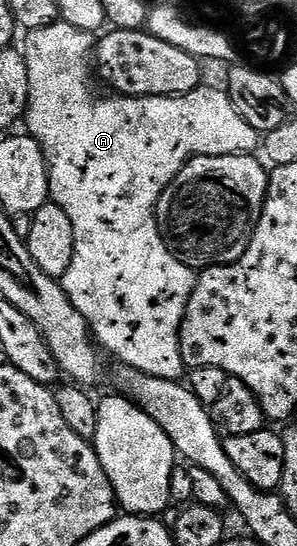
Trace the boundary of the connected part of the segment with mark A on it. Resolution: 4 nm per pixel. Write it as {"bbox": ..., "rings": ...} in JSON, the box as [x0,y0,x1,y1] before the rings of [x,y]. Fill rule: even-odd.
{"bbox":[24,22,260,381],"rings":[[[61,22],[52,26],[44,26],[44,30],[25,33],[26,48],[24,55],[28,66],[28,82],[30,83],[30,99],[24,113],[25,131],[44,150],[44,158],[50,175],[50,200],[72,221],[72,234],[74,235],[74,253],[72,254],[72,266],[60,277],[62,289],[68,294],[72,306],[85,318],[93,339],[103,349],[106,348],[119,361],[119,365],[127,368],[135,368],[149,376],[164,378],[165,380],[181,381],[184,376],[184,365],[182,362],[182,351],[180,350],[180,330],[182,319],[188,306],[188,298],[192,298],[192,290],[196,279],[195,269],[188,267],[183,260],[171,252],[158,228],[158,200],[162,192],[180,174],[180,170],[194,156],[240,156],[243,154],[254,154],[260,148],[260,133],[232,106],[229,95],[218,88],[206,88],[199,86],[183,96],[120,96],[115,95],[114,100],[93,100],[82,87],[86,84],[90,72],[92,76],[92,53],[96,48],[96,40],[91,33],[84,30],[76,30],[76,26],[68,26]]]}

